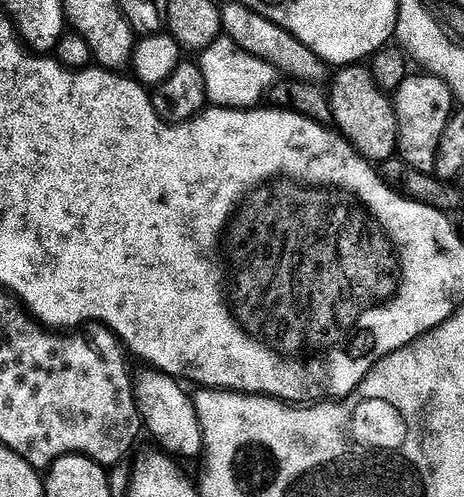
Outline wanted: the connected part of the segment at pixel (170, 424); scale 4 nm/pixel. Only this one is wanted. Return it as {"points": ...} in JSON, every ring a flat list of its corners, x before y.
{"points":[[144,370,134,380,136,408,146,432,157,440,163,451,181,461,192,460,204,451,204,435,200,429,200,419,196,416,196,405,191,395,184,393,184,388,175,376,167,376,159,370]]}

